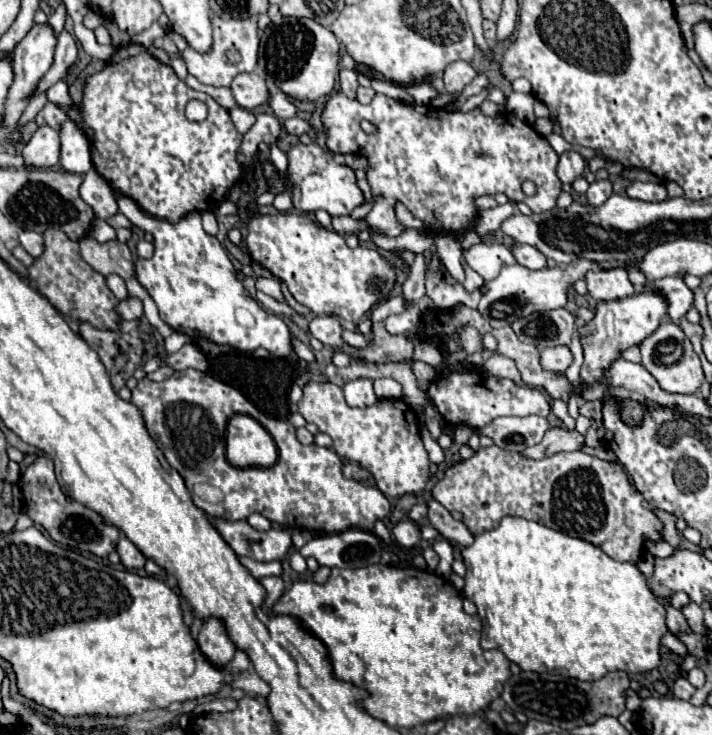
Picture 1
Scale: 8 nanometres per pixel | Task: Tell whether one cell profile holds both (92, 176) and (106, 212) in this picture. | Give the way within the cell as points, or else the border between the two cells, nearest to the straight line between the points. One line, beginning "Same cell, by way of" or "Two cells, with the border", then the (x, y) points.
Same cell, by way of (105, 201), (102, 211)

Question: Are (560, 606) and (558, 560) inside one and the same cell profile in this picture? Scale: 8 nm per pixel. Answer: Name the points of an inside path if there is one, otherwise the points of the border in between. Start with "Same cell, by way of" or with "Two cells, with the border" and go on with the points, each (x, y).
Same cell, by way of (560, 583)

